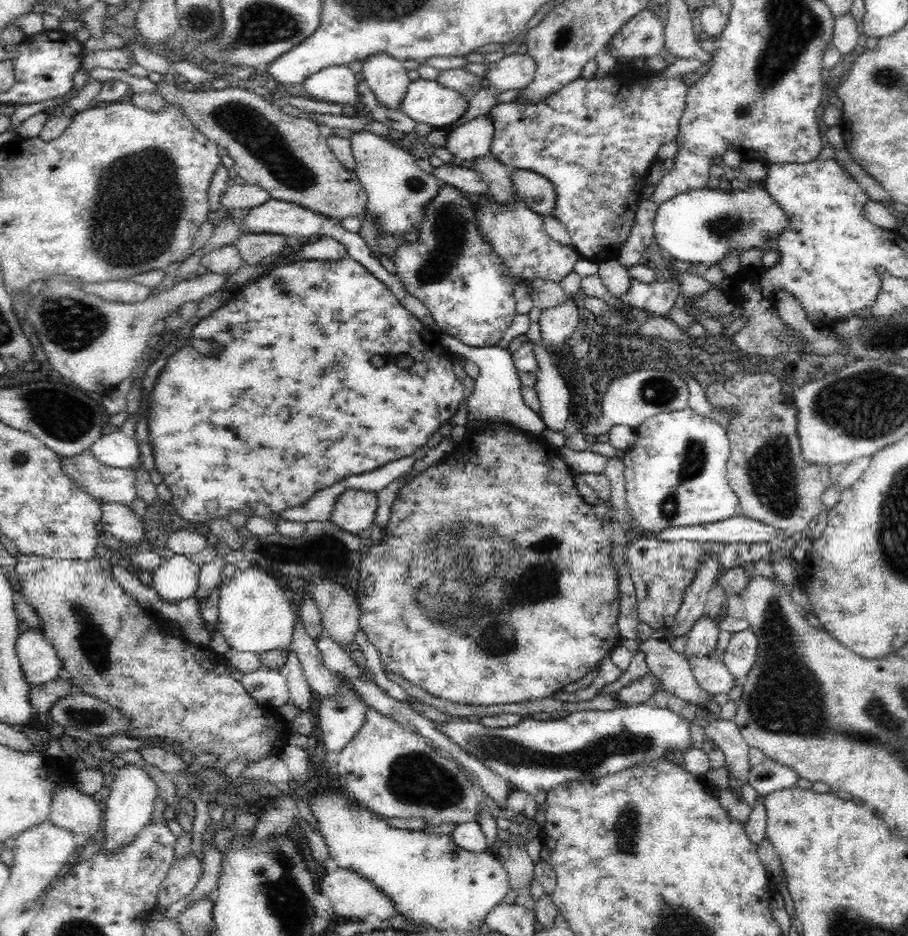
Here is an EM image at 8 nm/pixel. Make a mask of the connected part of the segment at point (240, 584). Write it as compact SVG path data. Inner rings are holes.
M253 565L246 570L236 568L234 575L224 580L218 591L219 602L216 623L230 650L262 654L263 652L282 649L290 651L290 660L298 660L291 648L294 625L297 621L296 614L294 614L287 593L282 591L274 577Z

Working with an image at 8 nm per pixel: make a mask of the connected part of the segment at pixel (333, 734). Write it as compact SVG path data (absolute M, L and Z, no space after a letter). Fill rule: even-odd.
M334 677L334 682L338 684L338 696L331 699L322 699L319 713L316 714L317 726L322 731L322 740L325 752L339 752L354 738L354 735L364 724L364 716L368 709L364 701L360 701L357 694L353 692L347 684L342 684L340 679Z

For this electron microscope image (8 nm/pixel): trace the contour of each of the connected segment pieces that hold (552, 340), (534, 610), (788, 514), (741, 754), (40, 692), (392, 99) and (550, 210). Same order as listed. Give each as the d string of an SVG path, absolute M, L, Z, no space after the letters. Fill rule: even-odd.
M572 299L564 304L543 310L538 322L540 342L547 350L567 342L578 325L579 307Z
M510 426L492 427L488 428L488 430L484 430L484 432L470 434L470 436L468 436L468 438L466 438L466 440L464 440L464 442L462 442L462 444L460 444L460 446L458 446L458 448L456 448L448 458L444 458L437 463L436 466L428 468L428 472L416 476L416 478L412 480L412 484L408 484L408 486L402 488L402 492L399 493L397 499L394 501L387 527L382 530L384 539L377 546L371 545L364 550L364 558L362 558L359 568L359 591L356 596L359 601L359 609L361 610L359 625L367 636L367 639L374 644L375 648L378 650L382 664L385 668L390 670L392 673L399 674L404 678L404 680L408 680L410 684L420 687L422 690L430 693L433 697L443 698L444 700L449 700L454 704L468 704L468 706L470 706L470 704L472 704L472 706L520 704L520 702L530 702L530 700L536 700L536 698L552 698L561 688L569 684L574 684L574 682L584 678L584 676L586 676L586 674L588 674L588 672L593 668L596 668L598 663L607 656L608 652L610 652L612 648L614 648L614 644L619 643L620 641L620 633L618 633L618 625L616 625L616 614L618 614L619 607L618 584L616 583L616 572L612 567L610 559L612 548L610 547L611 540L609 539L608 525L605 521L598 520L594 513L592 513L590 504L584 501L582 495L580 495L578 490L576 490L573 480L574 475L569 470L569 467L564 463L564 461L562 461L562 459L558 458L557 452L544 442L544 438L532 438L532 436L528 436L528 434L525 436L525 434L513 430ZM488 578L496 580L496 582L492 584L492 586L494 586L494 588L492 588L492 590L494 590L494 592L492 592L494 596L484 596L484 580L488 580ZM506 598L514 598L514 600L518 600L518 602L510 608L510 616L508 616L508 618L510 618L508 622L512 622L512 638L514 638L514 646L508 648L504 654L492 654L490 650L484 650L482 646L478 646L476 636L470 636L470 634L468 634L470 628L466 628L466 630L462 632L462 624L470 622L470 614L482 614L482 612L494 612L494 610L498 610L498 612L494 612L494 614L502 614L502 600L506 600Z
M739 371L734 374L732 378L728 378L728 380L724 381L718 381L715 379L711 386L705 388L705 391L708 403L720 413L724 414L724 407L734 407L734 409L738 409L738 413L740 413L740 416L730 418L731 426L727 431L727 438L730 442L731 451L730 457L727 460L728 479L732 491L736 493L736 497L738 497L738 508L740 509L740 514L744 515L746 518L760 521L760 523L770 526L772 529L776 529L778 533L783 534L786 538L793 536L798 537L799 532L802 532L806 526L812 526L814 524L816 517L822 509L820 506L820 496L822 496L832 484L831 479L829 478L830 469L828 466L813 466L812 464L807 464L806 461L801 458L800 440L797 436L797 410L795 406L793 406L793 402L790 401L788 391L785 393L785 387L771 373L752 374L750 371L746 373Z
M718 719L706 726L705 733L723 752L729 774L740 781L742 788L748 780L751 767L748 765L748 743L740 734L737 724L733 720Z
M57 680L50 681L46 684L28 685L28 701L32 705L34 714L38 714L41 717L46 717L46 714L52 704L64 696L70 695L75 692L71 686L70 681Z
M385 52L372 55L363 63L363 78L382 106L398 108L411 81L408 79L409 70L403 66L404 62Z
M516 169L511 179L520 202L531 212L542 218L556 214L556 191L546 177L536 172Z

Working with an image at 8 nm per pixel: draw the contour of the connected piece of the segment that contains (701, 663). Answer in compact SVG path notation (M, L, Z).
M708 657L689 660L698 687L711 696L734 692L736 682L734 675L722 661L710 660Z

